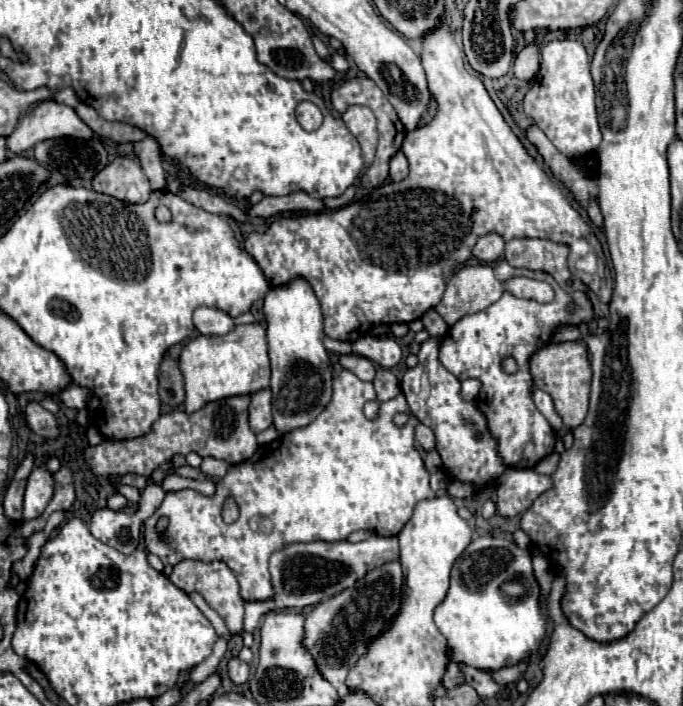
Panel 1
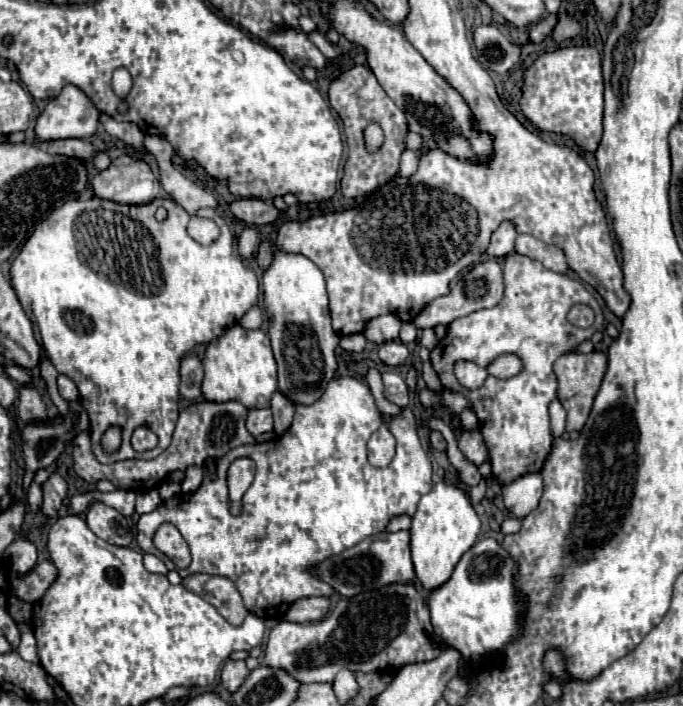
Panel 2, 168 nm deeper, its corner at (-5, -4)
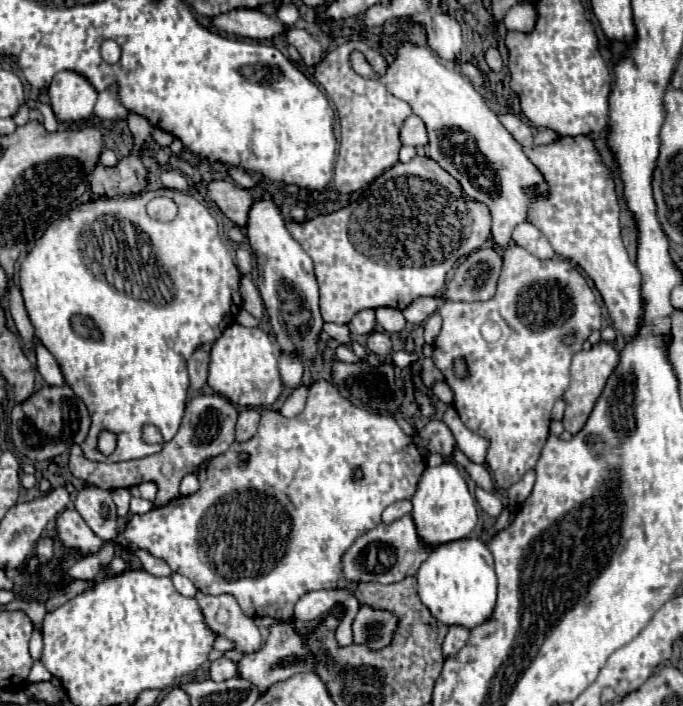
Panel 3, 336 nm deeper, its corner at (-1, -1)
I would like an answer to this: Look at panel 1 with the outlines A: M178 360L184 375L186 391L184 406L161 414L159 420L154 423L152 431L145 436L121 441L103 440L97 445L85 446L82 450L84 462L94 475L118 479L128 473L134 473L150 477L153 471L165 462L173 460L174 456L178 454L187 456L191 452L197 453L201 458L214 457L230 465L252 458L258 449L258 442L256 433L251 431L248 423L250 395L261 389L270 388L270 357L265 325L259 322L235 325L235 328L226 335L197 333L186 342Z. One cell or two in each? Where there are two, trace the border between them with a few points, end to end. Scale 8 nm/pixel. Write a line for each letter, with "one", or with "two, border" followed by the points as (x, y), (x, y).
A: two, border (249, 396), (226, 396), (206, 402), (188, 413), (183, 407)

